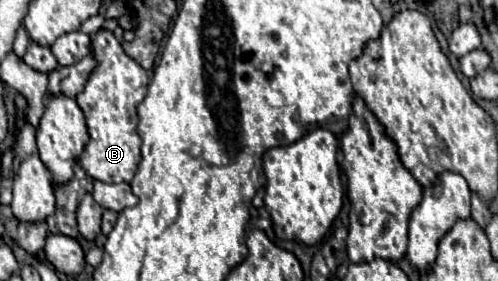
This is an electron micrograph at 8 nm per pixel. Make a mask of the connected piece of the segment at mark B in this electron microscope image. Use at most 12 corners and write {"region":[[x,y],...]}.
{"region":[[111,31],[77,105],[91,139],[79,165],[129,183],[141,159],[137,105],[149,75]]}

